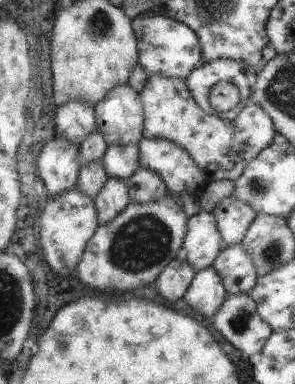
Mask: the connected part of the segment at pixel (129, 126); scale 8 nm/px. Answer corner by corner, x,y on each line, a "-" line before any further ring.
129,84
116,86
93,108
97,121
97,131
103,135
104,141
109,146
137,145
143,138
144,116
141,97

